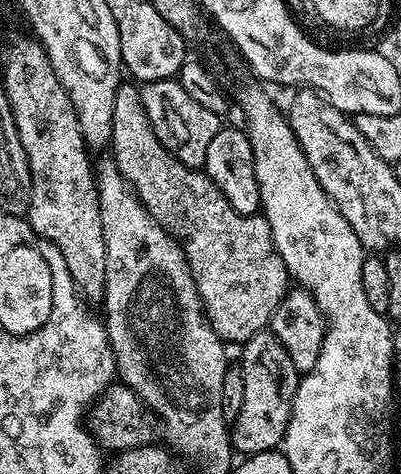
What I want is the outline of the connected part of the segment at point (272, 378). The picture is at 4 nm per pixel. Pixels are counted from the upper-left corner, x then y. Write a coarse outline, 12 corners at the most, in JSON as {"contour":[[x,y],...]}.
{"contour":[[269,331],[242,346],[231,447],[279,449],[300,374]]}

